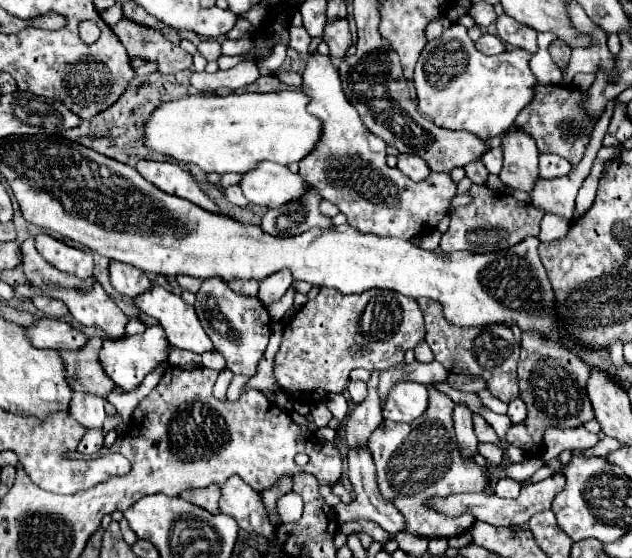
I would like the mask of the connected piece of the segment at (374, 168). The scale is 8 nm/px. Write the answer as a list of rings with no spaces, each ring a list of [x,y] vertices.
[[[313,53],[309,57],[309,63],[303,73],[303,89],[309,97],[311,103],[307,105],[307,111],[323,121],[323,141],[319,141],[315,153],[309,153],[303,161],[299,161],[299,175],[327,201],[335,203],[339,211],[347,217],[347,223],[355,227],[359,233],[373,233],[379,237],[401,237],[401,239],[411,239],[425,235],[437,227],[437,223],[447,215],[449,203],[457,193],[457,185],[453,183],[451,175],[447,173],[431,173],[423,181],[411,181],[407,175],[399,173],[399,169],[391,169],[385,163],[385,147],[379,137],[375,137],[359,119],[359,113],[351,107],[347,101],[343,89],[341,89],[341,79],[337,69],[331,65],[329,57]]]

